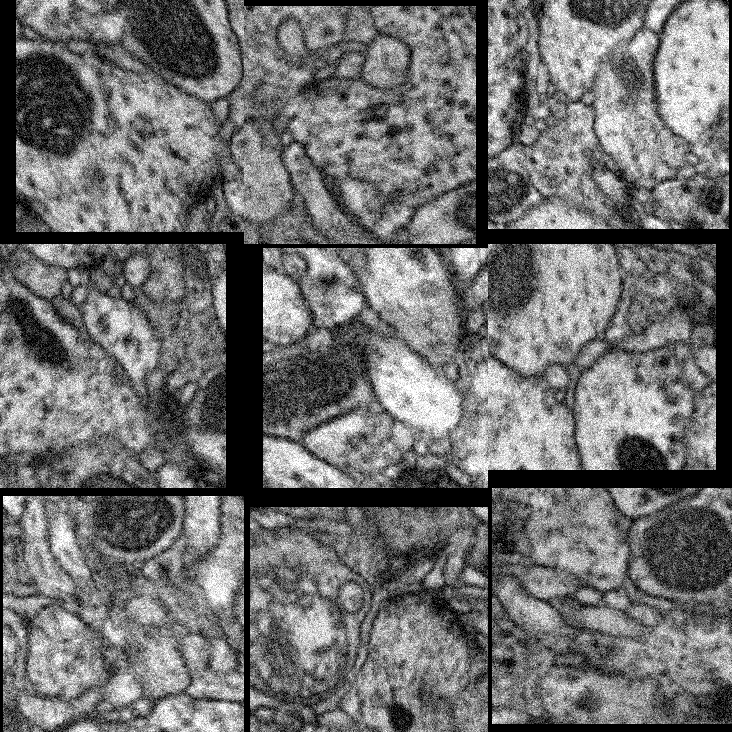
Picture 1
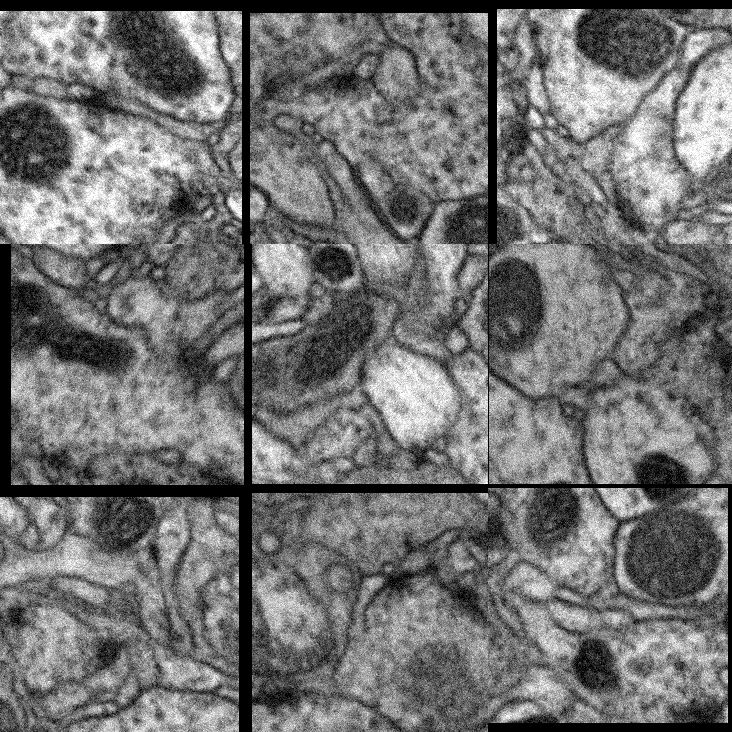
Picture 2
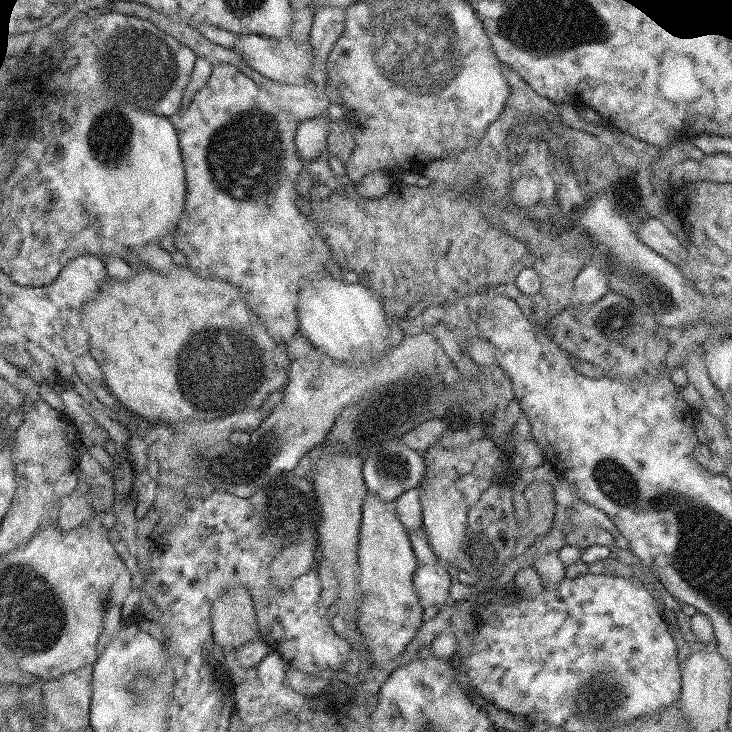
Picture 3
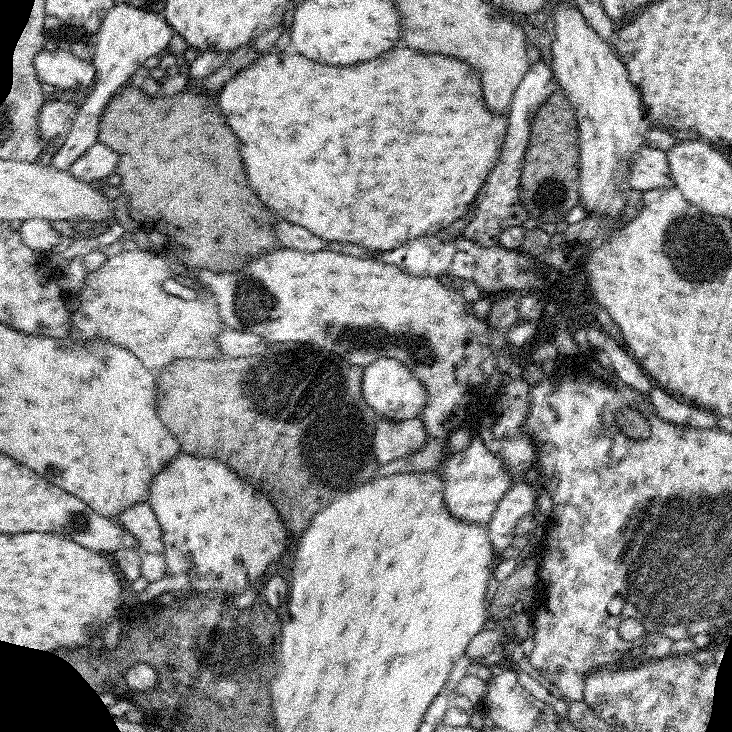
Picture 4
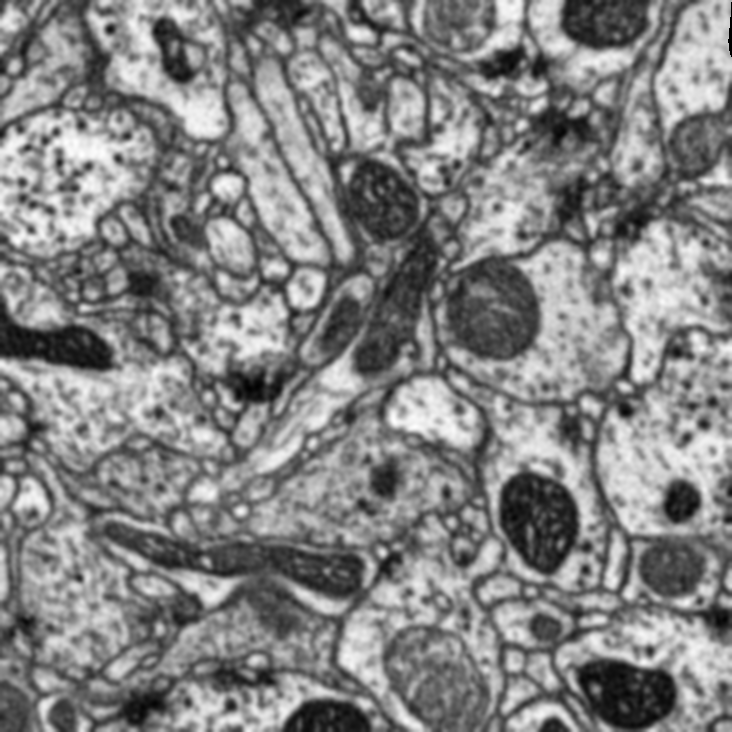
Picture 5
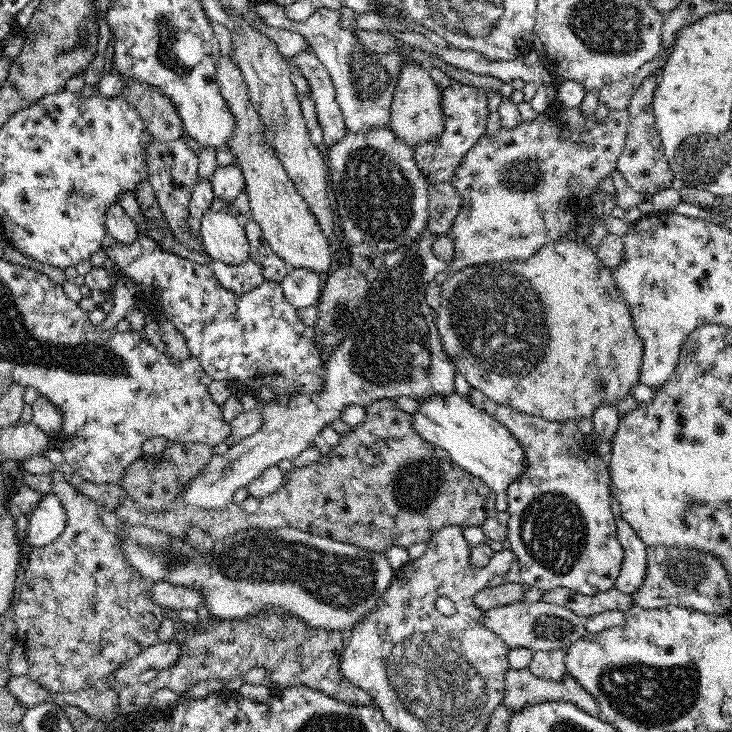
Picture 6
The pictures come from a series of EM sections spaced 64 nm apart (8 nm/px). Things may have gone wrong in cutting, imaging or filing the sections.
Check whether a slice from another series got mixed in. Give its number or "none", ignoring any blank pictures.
4

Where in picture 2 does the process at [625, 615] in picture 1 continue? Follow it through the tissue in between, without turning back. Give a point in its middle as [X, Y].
[581, 618]

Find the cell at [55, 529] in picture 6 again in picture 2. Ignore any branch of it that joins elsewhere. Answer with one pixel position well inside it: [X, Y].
[13, 520]

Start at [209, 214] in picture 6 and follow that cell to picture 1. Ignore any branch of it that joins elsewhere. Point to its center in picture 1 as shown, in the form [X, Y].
[273, 305]

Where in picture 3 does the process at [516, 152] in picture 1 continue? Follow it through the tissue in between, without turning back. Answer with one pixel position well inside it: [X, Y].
[319, 386]

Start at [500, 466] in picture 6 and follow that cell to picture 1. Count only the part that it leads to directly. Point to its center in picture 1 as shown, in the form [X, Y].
[412, 391]

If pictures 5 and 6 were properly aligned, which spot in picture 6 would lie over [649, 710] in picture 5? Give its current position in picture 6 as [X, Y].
[672, 709]

